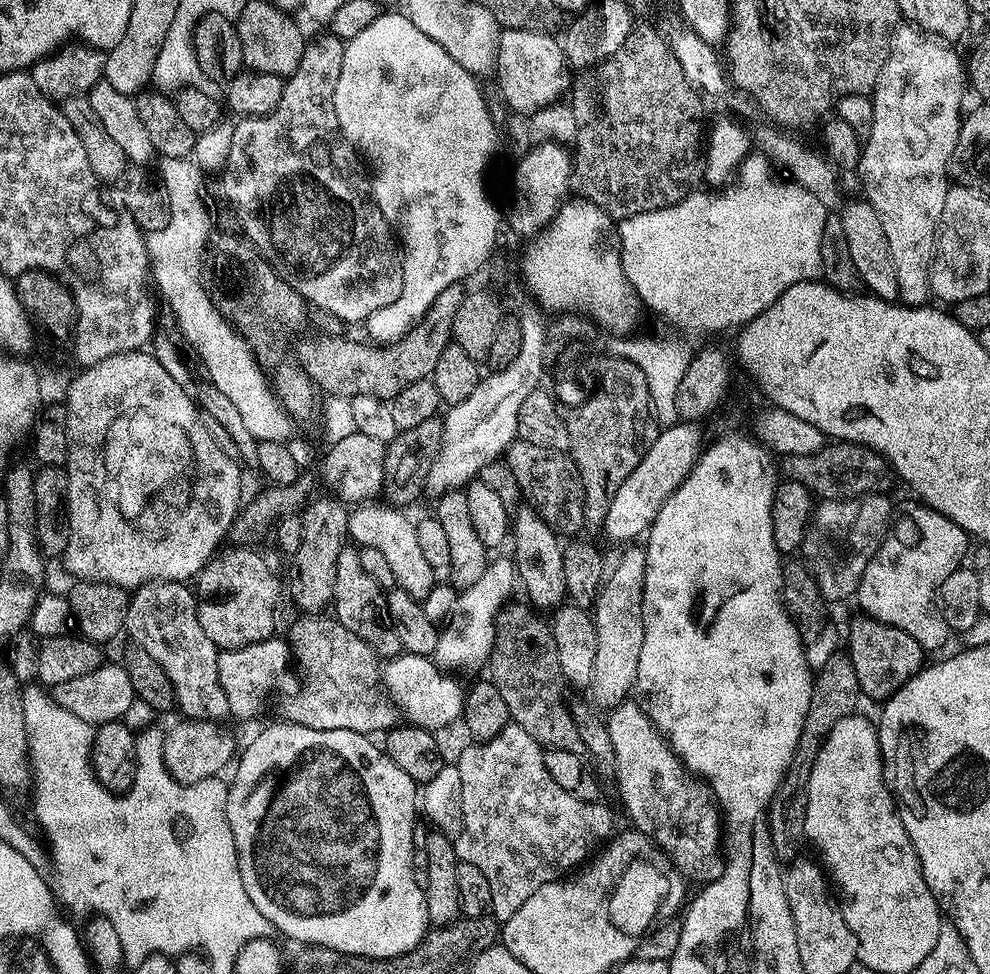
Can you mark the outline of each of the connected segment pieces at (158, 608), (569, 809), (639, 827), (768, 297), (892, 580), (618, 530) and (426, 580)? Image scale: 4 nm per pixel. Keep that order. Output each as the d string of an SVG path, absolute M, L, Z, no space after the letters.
M151 580L142 584L131 593L126 618L124 619L124 632L131 643L142 646L162 670L174 686L176 694L176 708L184 711L183 715L189 720L223 721L229 715L226 690L222 690L222 682L218 678L218 658L220 652L216 644L206 638L206 630L202 630L202 622L198 622L196 613L196 593L187 583L178 580Z
M510 722L502 734L494 738L468 742L460 757L454 760L458 775L462 777L464 823L463 832L454 840L456 859L459 863L475 866L486 877L492 899L490 912L500 922L513 916L522 907L522 902L538 890L538 886L546 886L546 882L567 877L573 870L579 869L614 832L612 812L604 802L590 804L590 812L578 812L578 802L574 802L573 796L570 804L569 795L556 794L558 782L554 782L554 778L550 778L550 770L546 770L544 753L545 749L530 738L522 726Z
M623 702L615 705L615 707L613 707L609 712L612 713L607 713L606 721L610 734L611 745L613 747L611 763L613 765L616 764L616 788L620 791L620 800L624 803L624 808L628 811L629 818L632 819L631 827L637 832L645 832L645 834L651 836L652 839L656 841L657 846L662 849L665 857L667 857L667 859L671 861L675 867L679 868L681 873L683 873L689 881L704 880L700 882L711 882L713 880L717 880L724 872L724 862L726 859L725 853L723 851L720 853L720 844L722 848L722 808L720 804L717 803L717 797L715 793L712 792L708 782L701 779L696 775L696 773L691 772L687 765L680 760L676 751L670 747L668 745L668 741L664 739L664 735L662 735L662 733L652 725L650 717L640 709L639 703Z
M752 150L745 156L743 164L738 169L740 178L729 196L711 196L708 192L694 190L686 198L682 198L682 202L669 208L650 210L649 213L635 214L634 217L619 221L618 243L621 270L643 307L645 304L650 311L657 312L660 316L672 316L673 322L688 332L720 332L731 324L737 324L737 326L747 324L749 320L768 309L782 294L786 294L790 286L807 280L820 280L823 277L822 232L823 227L826 226L829 209L824 208L822 202L818 202L818 198L810 194L810 190L802 190L802 186L798 186L795 180L781 175L777 165L763 151L760 152Z
M923 502L915 503L901 512L899 509L893 515L880 549L876 551L870 566L866 566L866 574L862 574L862 582L854 600L855 603L860 603L859 611L863 615L872 616L878 622L910 634L910 638L914 638L914 642L918 642L918 646L922 646L925 653L932 654L947 642L948 636L950 637L948 623L942 618L936 599L942 582L946 582L946 578L950 578L950 574L954 574L954 570L958 570L965 563L964 555L968 556L970 552L970 537L954 522L950 522L950 518L938 514Z
M677 422L657 431L656 441L646 450L642 462L634 466L630 478L618 486L614 498L608 507L608 513L602 517L604 532L616 540L632 542L635 536L643 537L658 518L662 506L674 494L674 490L688 477L688 471L696 464L696 457L702 451L700 427L696 422Z
M361 502L349 511L348 535L351 543L360 548L379 550L386 557L390 570L394 570L396 587L406 590L406 594L423 602L426 594L430 594L430 590L438 582L438 577L434 570L430 570L425 556L422 555L422 545L418 543L413 517L408 517L404 513L407 511L391 503L390 505L376 503L380 502Z

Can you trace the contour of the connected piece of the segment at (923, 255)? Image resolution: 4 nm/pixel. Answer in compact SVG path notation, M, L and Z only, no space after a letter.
M908 22L901 23L892 33L892 41L888 43L888 57L878 74L878 82L870 93L874 106L874 122L862 144L858 165L860 184L864 187L863 199L878 214L878 222L882 222L882 231L886 234L886 242L890 245L890 258L894 262L894 274L898 278L899 299L909 306L927 305L932 296L930 270L932 269L932 255L936 249L936 229L942 218L942 206L946 202L946 194L950 187L950 161L954 154L954 146L958 146L958 134L962 123L960 107L964 104L964 88L966 92L966 64L962 56L959 56L952 48L955 47L951 43L941 40L939 36L925 32L919 26L913 26Z

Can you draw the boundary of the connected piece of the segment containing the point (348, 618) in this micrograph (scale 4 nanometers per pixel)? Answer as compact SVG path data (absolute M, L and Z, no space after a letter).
M345 545L338 554L331 605L336 620L341 622L346 630L350 630L352 634L357 634L358 638L362 638L363 641L375 649L377 655L391 658L403 651L398 636L394 634L391 625L387 624L387 593L364 570L360 551L353 545Z

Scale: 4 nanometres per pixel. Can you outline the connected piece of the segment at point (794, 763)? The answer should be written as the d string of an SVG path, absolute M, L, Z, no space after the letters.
M847 655L832 656L820 671L815 673L812 681L812 697L810 710L806 710L802 738L798 738L798 746L794 750L794 758L784 772L778 790L768 803L766 819L772 849L776 859L791 862L801 855L800 847L806 844L806 794L810 782L810 770L814 770L814 762L818 758L818 750L822 750L824 740L842 722L842 718L853 715L857 711L856 703L862 700L858 686L858 674L854 674L854 666Z

